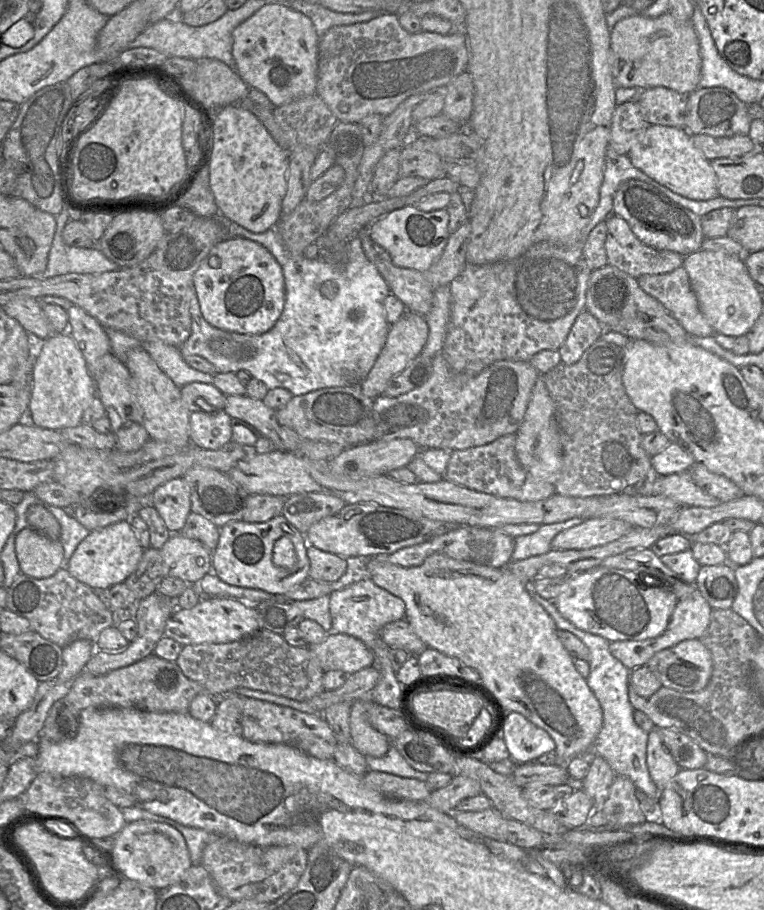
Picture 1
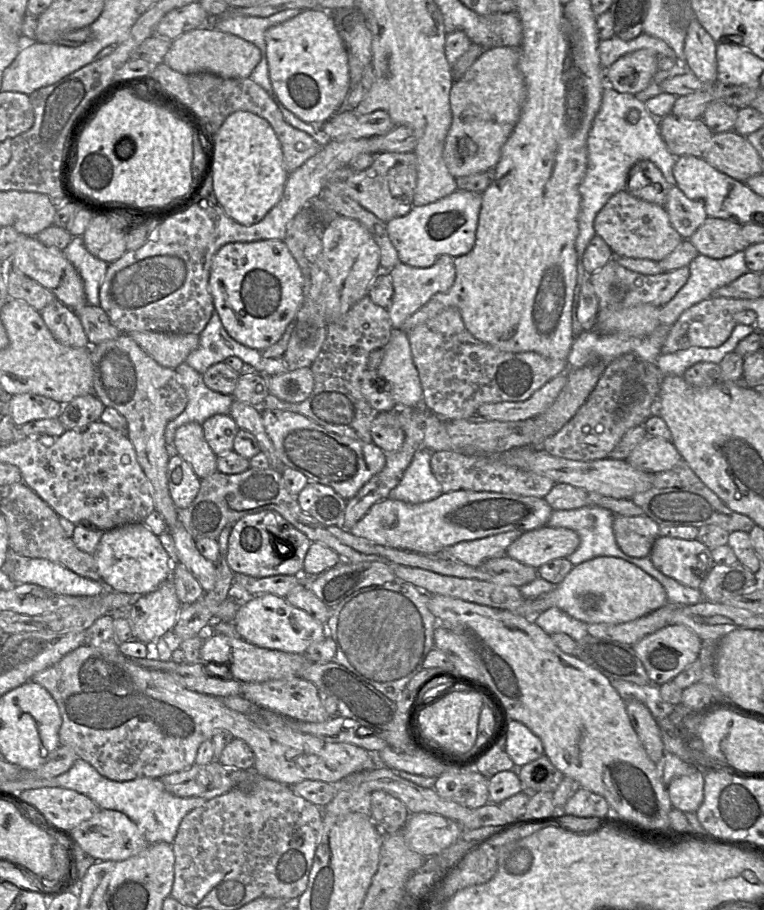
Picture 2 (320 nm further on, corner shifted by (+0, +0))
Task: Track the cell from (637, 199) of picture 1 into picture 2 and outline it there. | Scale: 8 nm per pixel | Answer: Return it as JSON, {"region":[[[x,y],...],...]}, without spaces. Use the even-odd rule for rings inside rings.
{"region":[[[639,160],[634,163],[626,176],[625,191],[630,195],[664,206],[670,185],[661,171],[650,160]]]}

